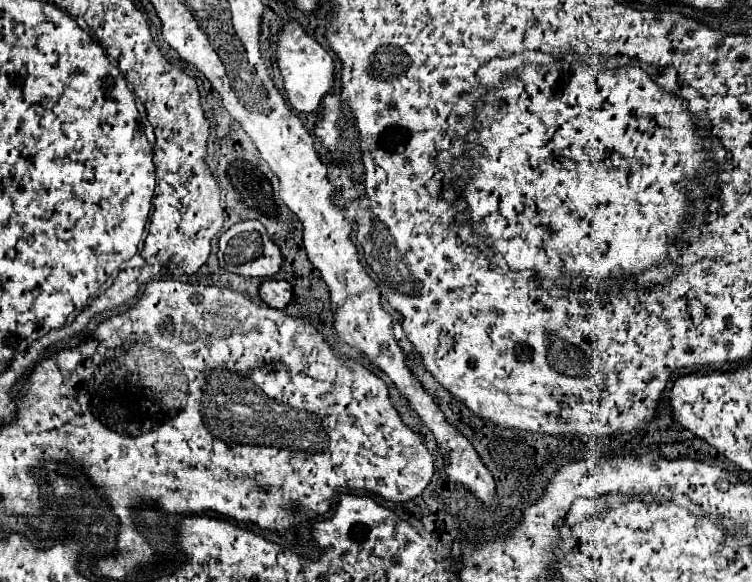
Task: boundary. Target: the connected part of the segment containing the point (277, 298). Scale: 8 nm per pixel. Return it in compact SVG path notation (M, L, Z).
M266 279L260 285L258 295L268 307L284 309L292 297L292 285L286 281L278 281L278 279Z

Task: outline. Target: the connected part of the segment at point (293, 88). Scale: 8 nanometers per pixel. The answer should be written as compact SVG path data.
M288 19L282 25L282 31L276 41L276 63L284 79L284 89L288 95L288 101L298 111L318 111L322 97L332 89L334 85L334 59L332 55L306 33L306 29L294 21Z

